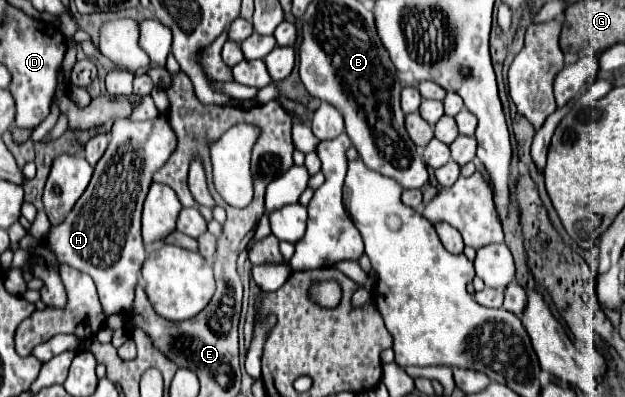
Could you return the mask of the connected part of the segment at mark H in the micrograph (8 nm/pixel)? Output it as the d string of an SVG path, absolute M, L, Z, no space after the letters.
M166 115L143 123L133 123L129 119L115 121L109 147L95 165L89 187L67 213L65 221L53 225L47 241L43 241L57 257L57 263L79 269L95 281L105 315L121 313L133 303L139 269L147 255L141 239L141 207L153 171L169 159L173 147L175 135Z

